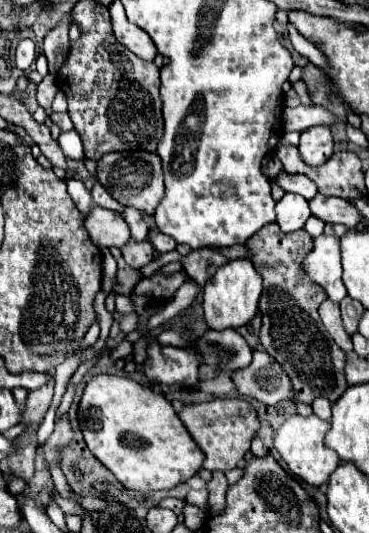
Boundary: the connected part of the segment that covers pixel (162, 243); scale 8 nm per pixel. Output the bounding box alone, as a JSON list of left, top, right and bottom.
[151,233,175,253]

